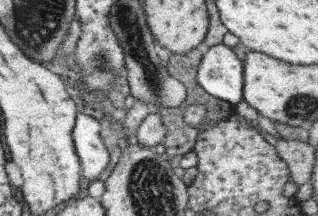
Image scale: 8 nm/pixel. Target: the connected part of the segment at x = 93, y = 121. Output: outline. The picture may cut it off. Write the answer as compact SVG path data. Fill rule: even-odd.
M77 112L71 139L78 155L83 181L97 179L101 171L109 165L109 154L99 136L101 120Z

